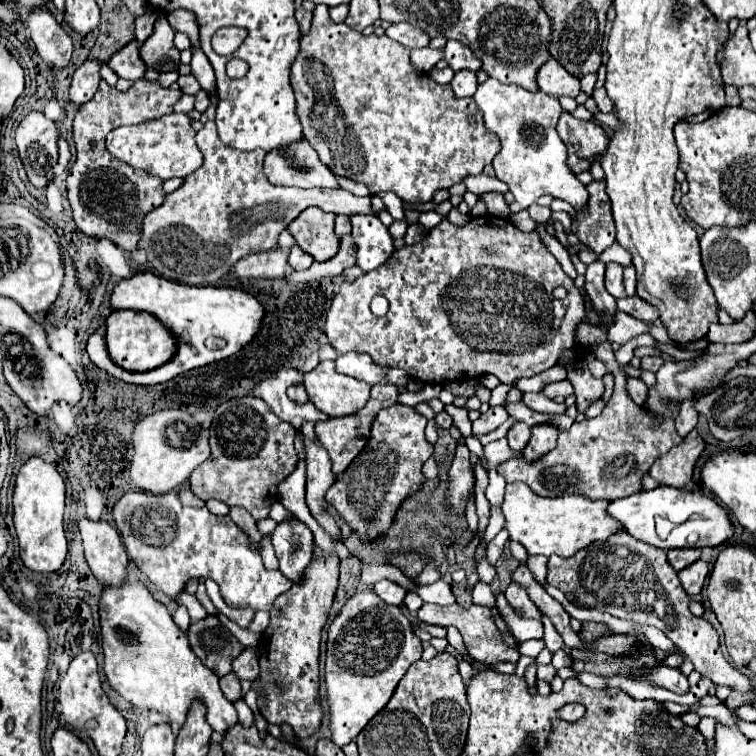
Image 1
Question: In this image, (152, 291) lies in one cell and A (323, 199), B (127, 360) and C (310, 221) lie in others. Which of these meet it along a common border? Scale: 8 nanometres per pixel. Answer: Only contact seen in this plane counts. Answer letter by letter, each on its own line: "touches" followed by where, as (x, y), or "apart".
A: touches (176, 281)
B: touches (164, 326)
C: apart

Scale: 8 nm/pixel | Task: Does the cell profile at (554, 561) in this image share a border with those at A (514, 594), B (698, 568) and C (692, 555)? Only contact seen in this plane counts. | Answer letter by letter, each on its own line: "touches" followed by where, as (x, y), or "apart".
A: apart
B: touches (682, 585)
C: touches (669, 562)

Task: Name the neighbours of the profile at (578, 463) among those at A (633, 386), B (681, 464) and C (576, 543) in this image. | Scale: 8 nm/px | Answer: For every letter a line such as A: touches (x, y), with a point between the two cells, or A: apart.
A: touches (630, 395)
B: touches (663, 454)
C: touches (557, 496)

